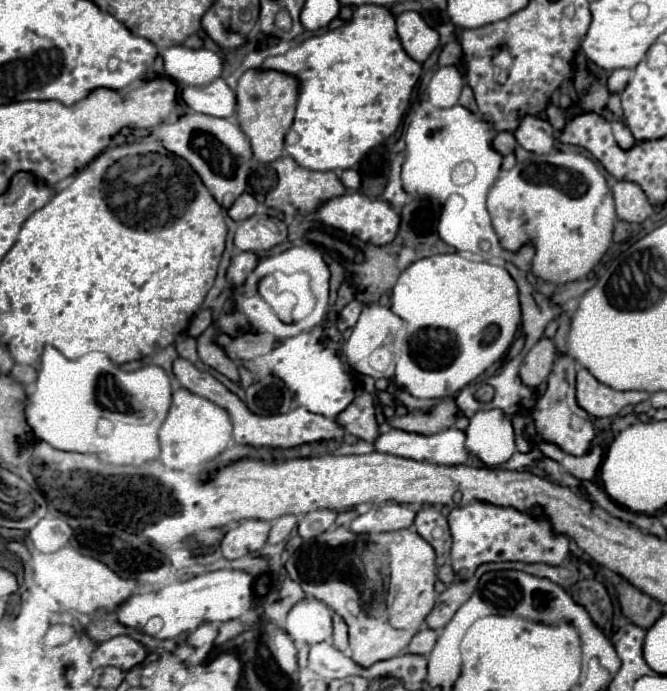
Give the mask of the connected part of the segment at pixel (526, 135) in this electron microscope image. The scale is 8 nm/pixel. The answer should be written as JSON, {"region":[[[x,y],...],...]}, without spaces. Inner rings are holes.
{"region":[[[525,116],[521,126],[513,132],[517,142],[533,152],[533,154],[547,154],[555,146],[555,130],[553,126],[537,116]]]}

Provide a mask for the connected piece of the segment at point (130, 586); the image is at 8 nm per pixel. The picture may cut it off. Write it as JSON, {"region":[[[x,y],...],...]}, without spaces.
{"region":[[[59,548],[57,552],[33,554],[33,576],[35,582],[45,588],[59,604],[63,604],[67,610],[77,610],[81,614],[93,614],[99,610],[113,612],[119,608],[129,596],[133,596],[137,582],[119,578],[111,568],[107,568],[103,562],[83,556],[73,548]]]}

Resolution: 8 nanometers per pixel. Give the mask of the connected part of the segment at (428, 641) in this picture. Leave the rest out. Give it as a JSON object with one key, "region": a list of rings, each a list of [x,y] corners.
{"region":[[[425,628],[425,630],[421,630],[421,632],[415,634],[415,638],[407,646],[407,650],[415,652],[415,654],[427,656],[431,652],[431,648],[435,646],[435,642],[437,642],[437,632],[431,630],[431,628]]]}

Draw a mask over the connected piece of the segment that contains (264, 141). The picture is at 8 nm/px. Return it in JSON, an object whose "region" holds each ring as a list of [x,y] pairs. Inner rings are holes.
{"region":[[[251,68],[239,78],[235,92],[237,92],[237,120],[251,140],[255,160],[259,162],[277,160],[283,152],[285,134],[293,124],[293,114],[299,96],[299,80],[279,70]]]}

